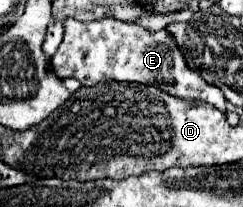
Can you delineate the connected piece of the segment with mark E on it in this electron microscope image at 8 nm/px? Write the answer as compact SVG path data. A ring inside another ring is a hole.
M103 18L97 22L65 20L65 36L51 58L51 66L59 78L75 78L83 86L95 86L99 82L137 82L157 86L175 98L201 100L227 112L223 92L187 68L183 54L179 54L175 42L167 38L165 30L147 32L137 24L119 22L115 18Z

